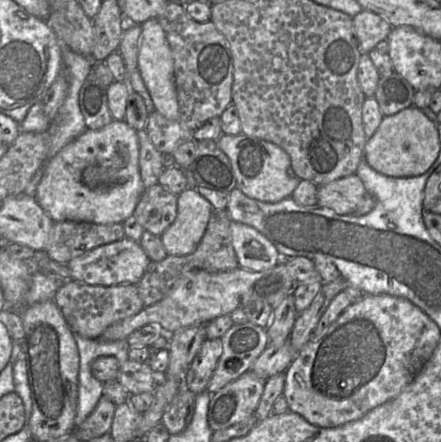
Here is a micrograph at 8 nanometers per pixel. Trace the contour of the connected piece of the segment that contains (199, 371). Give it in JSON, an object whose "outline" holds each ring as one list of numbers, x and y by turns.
{"outline":[[206,339,186,372,183,386,195,395,207,390,221,354,221,339]]}

